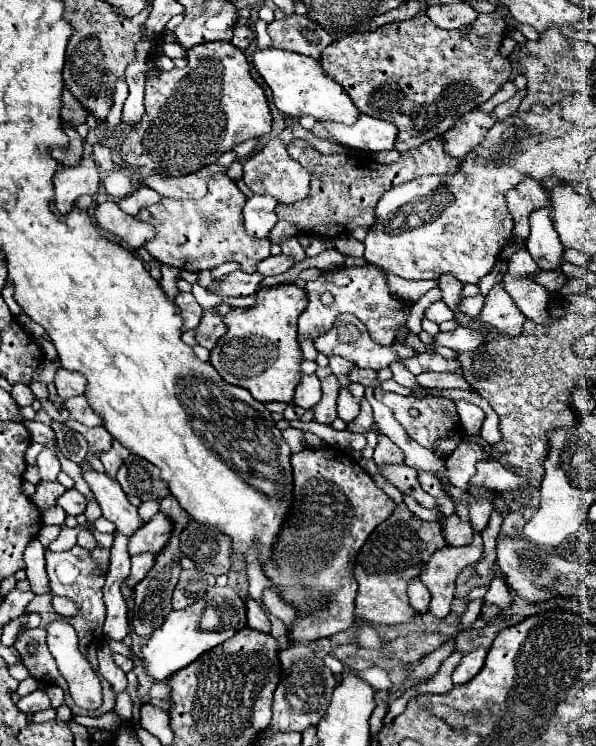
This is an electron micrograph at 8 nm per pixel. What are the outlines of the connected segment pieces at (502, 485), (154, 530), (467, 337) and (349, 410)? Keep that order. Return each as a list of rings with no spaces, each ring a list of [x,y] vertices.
[[[494,459],[480,461],[476,475],[470,479],[470,489],[472,487],[486,487],[492,491],[506,491],[506,489],[518,489],[522,485],[526,485],[524,477],[514,475],[512,471],[504,469]]]
[[[156,513],[148,523],[144,523],[130,539],[130,555],[136,553],[158,553],[166,547],[172,535],[172,519],[166,513]]]
[[[458,323],[456,329],[452,329],[448,333],[440,333],[436,337],[436,341],[444,347],[454,349],[456,353],[462,353],[462,351],[474,351],[474,347],[480,347],[482,343],[486,343],[488,337],[484,331],[476,331],[474,327],[462,327]]]
[[[348,387],[342,389],[340,397],[338,397],[338,417],[344,419],[346,423],[350,423],[358,417],[358,413],[360,413],[360,407],[354,403],[352,395],[348,393]]]

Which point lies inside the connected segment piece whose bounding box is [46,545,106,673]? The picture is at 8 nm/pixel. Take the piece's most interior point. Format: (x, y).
(73, 574)

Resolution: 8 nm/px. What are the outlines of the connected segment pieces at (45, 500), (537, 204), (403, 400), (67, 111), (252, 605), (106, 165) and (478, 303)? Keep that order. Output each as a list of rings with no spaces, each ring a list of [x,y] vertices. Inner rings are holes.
[[[42,481],[42,483],[36,487],[36,493],[34,493],[32,501],[34,501],[40,509],[46,509],[46,507],[56,505],[58,497],[60,497],[64,491],[66,491],[66,489],[64,489],[58,481]]]
[[[526,179],[518,187],[514,187],[506,193],[506,201],[508,201],[508,211],[514,217],[512,237],[526,239],[528,229],[530,229],[530,223],[528,223],[530,213],[544,209],[550,203],[550,197],[540,183]]]
[[[376,388],[374,392],[374,397],[378,401],[382,401],[394,413],[396,421],[406,429],[410,439],[414,439],[416,443],[420,443],[422,447],[426,447],[430,451],[436,451],[436,441],[450,439],[460,429],[460,417],[456,413],[456,405],[448,397],[436,397],[436,395],[403,396],[397,393],[386,393],[381,388]],[[412,411],[418,411],[418,415]]]
[[[70,91],[62,93],[62,121],[68,123],[70,127],[78,127],[86,123],[88,111],[70,95]]]
[[[248,599],[248,627],[262,631],[262,633],[270,633],[270,621],[264,609],[254,599]]]
[[[100,141],[94,145],[94,159],[96,159],[96,163],[98,163],[98,167],[100,167],[102,173],[108,173],[108,171],[114,169],[112,153],[110,153],[110,149],[108,149],[104,143],[100,143]]]
[[[476,295],[476,297],[466,297],[462,299],[462,303],[458,305],[458,311],[464,313],[464,315],[470,315],[470,317],[476,317],[480,313],[484,305],[484,295]]]

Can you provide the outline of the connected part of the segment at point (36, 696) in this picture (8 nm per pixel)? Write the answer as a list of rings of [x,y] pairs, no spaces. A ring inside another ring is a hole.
[[[36,689],[30,695],[20,697],[20,701],[16,703],[16,707],[22,713],[36,713],[36,711],[42,711],[42,709],[50,709],[50,699],[48,699],[48,695],[44,691]]]

